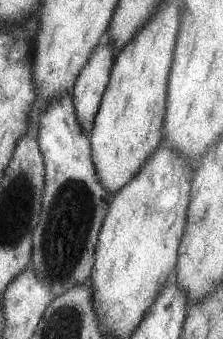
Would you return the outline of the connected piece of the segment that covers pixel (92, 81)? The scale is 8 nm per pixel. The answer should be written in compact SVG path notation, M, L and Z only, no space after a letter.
M102 39L91 51L85 66L75 77L72 90L74 113L82 133L92 129L105 85L108 83L110 68L115 57L112 41Z

